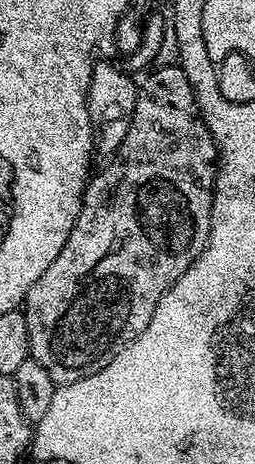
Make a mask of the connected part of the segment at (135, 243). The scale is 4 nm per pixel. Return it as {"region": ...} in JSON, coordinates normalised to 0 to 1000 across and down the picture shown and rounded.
{"region":[[[702,142],[600,144],[592,153],[596,157],[565,175],[557,170],[545,175],[533,192],[533,226],[518,261],[502,265],[494,297],[478,297],[471,317],[427,343],[443,345],[380,379],[373,373],[349,386],[345,403],[329,409],[329,433],[314,446],[314,459],[290,478],[290,496],[275,496],[275,513],[259,513],[259,530],[243,530],[243,547],[227,547],[227,556],[212,556],[212,565],[196,565],[180,591],[165,591],[165,599],[149,599],[149,608],[133,608],[133,616],[118,616],[86,657],[86,670],[102,685],[102,720],[118,720],[114,769],[141,776],[149,789],[173,791],[227,832],[333,819],[384,806],[471,761],[471,752],[486,748],[494,735],[541,728],[541,720],[557,720],[557,711],[573,711],[643,631],[675,619],[686,603],[714,599],[714,591],[729,591],[729,582],[745,582],[745,573],[792,547],[792,539],[816,532],[816,506],[831,494],[831,418],[847,401],[847,364],[855,360],[847,308],[784,246],[784,231],[769,226],[769,198],[745,185],[718,147]]]}

